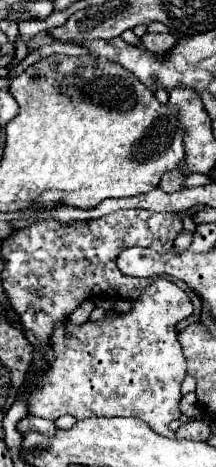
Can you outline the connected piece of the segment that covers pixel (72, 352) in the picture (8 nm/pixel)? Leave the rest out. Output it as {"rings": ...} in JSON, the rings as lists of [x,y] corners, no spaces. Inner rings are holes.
{"rings":[[[156,278],[136,300],[132,300],[132,308],[126,314],[108,312],[102,320],[88,320],[80,326],[72,326],[68,324],[68,320],[60,322],[50,336],[54,362],[50,362],[42,374],[36,374],[36,378],[32,378],[20,394],[26,402],[28,414],[48,420],[56,420],[64,414],[70,414],[76,420],[84,420],[90,416],[132,416],[146,422],[160,436],[174,438],[170,422],[180,418],[180,384],[186,378],[176,322],[188,318],[190,314],[192,302],[184,294],[184,290],[180,290],[166,278]]]}

